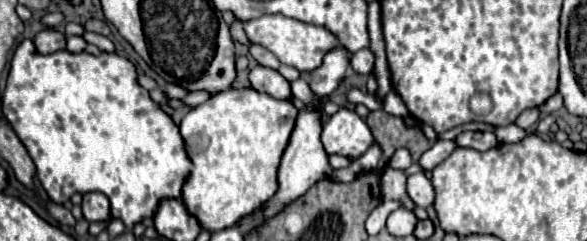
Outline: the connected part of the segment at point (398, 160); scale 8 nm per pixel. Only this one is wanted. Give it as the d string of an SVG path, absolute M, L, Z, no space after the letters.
M397 149L395 155L389 159L393 169L407 169L413 161L411 161L411 153L407 149Z

